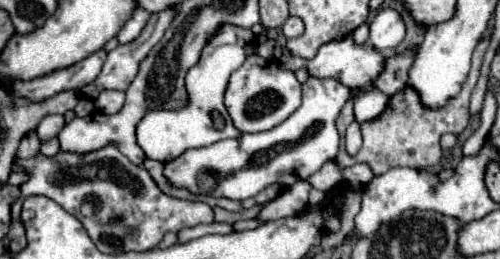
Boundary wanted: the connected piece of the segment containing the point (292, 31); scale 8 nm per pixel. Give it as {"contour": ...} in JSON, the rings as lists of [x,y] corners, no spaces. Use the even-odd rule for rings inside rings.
{"contour":[[[288,17],[284,27],[282,27],[282,33],[284,33],[286,39],[292,39],[292,37],[300,37],[302,29],[304,29],[304,25],[302,25],[302,21],[298,17]]]}

